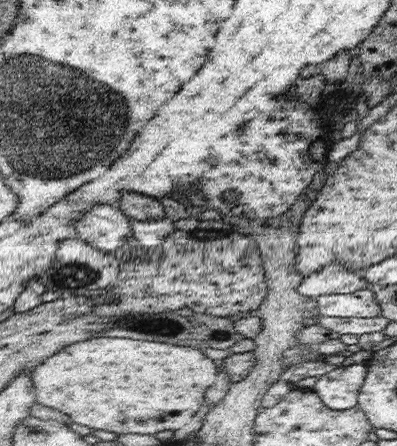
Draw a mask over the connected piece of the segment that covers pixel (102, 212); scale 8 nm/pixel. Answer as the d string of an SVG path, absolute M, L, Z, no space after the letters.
M93 205L75 224L78 239L103 252L114 254L125 243L133 243L131 220L120 207Z

